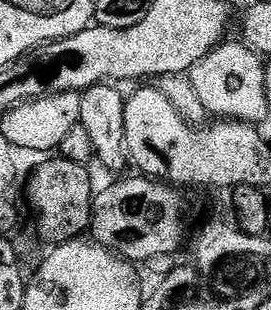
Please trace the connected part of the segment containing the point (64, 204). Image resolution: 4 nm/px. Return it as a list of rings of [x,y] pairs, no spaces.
[[[59,156],[49,157],[32,174],[28,182],[28,206],[32,209],[32,218],[36,221],[36,230],[44,242],[67,244],[79,239],[92,221],[94,189],[92,178],[85,167],[67,162]]]

